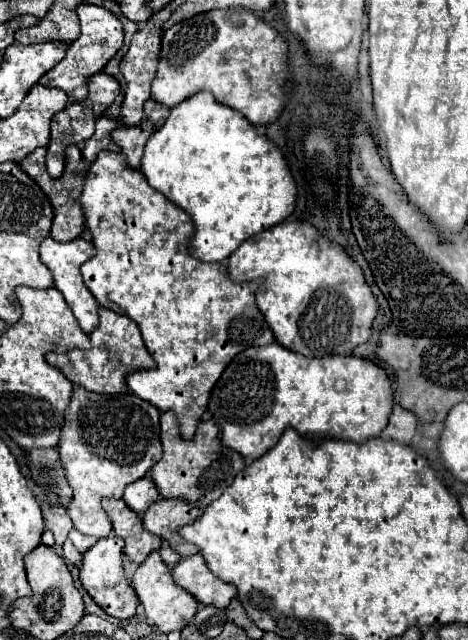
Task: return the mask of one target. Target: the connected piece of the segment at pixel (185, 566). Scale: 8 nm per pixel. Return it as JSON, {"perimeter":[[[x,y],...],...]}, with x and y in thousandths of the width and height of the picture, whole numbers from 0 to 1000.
{"perimeter":[[[425,864],[387,873],[370,886],[365,898],[374,914],[408,927],[429,945],[464,945],[464,952],[481,952],[506,930],[498,914],[476,911],[442,889],[438,873],[425,870]]]}

